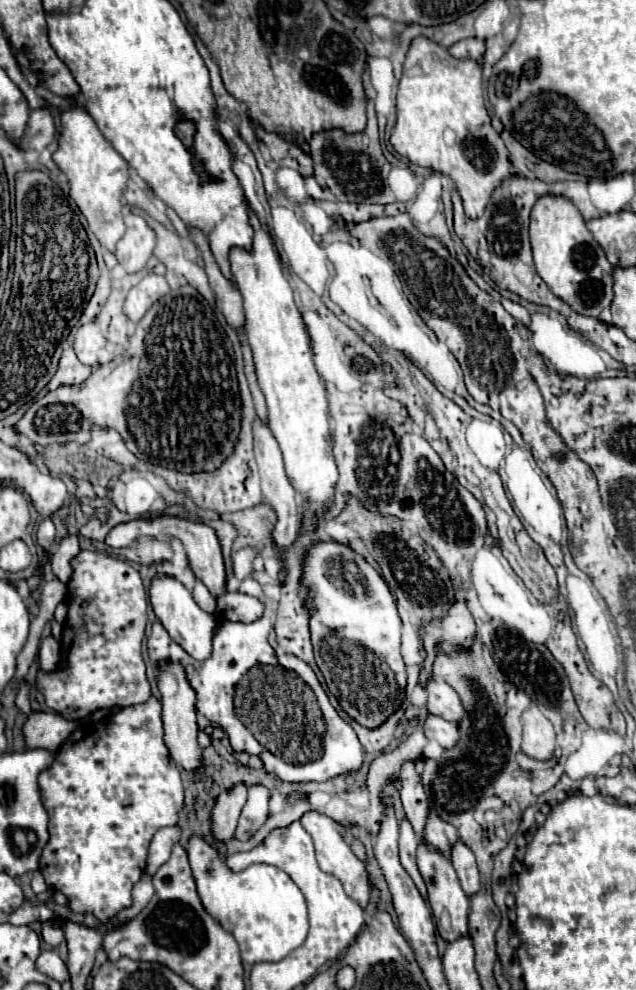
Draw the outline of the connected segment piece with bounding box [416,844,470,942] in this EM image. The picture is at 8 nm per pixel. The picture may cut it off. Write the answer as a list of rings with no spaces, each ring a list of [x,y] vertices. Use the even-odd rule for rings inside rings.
[[[420,844],[418,846],[418,852],[416,852],[416,860],[418,860],[418,870],[426,882],[426,888],[428,888],[428,904],[432,908],[432,914],[438,922],[438,930],[440,930],[440,936],[446,940],[446,942],[452,942],[452,940],[458,940],[460,936],[466,936],[468,934],[468,908],[470,908],[470,898],[462,892],[462,886],[458,884],[458,876],[452,868],[452,862],[442,856],[442,852],[438,852],[432,844]],[[442,912],[448,914],[448,920],[450,920],[450,930],[442,928],[440,926],[440,916]]]

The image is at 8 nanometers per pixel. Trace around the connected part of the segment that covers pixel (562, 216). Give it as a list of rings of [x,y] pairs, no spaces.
[[[542,196],[534,204],[532,216],[530,216],[530,242],[532,242],[536,272],[548,284],[550,292],[554,292],[554,296],[564,300],[574,312],[578,312],[582,316],[592,316],[592,318],[598,318],[600,312],[610,306],[612,284],[614,284],[614,278],[612,278],[614,266],[606,260],[602,246],[592,238],[590,230],[586,228],[582,214],[576,210],[576,206],[568,198],[564,198],[564,196]]]

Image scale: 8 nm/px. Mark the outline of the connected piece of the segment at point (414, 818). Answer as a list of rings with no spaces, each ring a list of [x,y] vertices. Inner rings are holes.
[[[410,760],[404,762],[398,780],[400,780],[400,798],[404,804],[406,818],[412,822],[414,830],[422,834],[426,816],[428,816],[428,802],[420,782],[420,774],[416,770],[416,762],[410,762]]]

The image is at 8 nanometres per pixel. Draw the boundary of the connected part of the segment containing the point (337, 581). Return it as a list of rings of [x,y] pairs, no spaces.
[[[316,542],[304,554],[302,588],[306,590],[304,608],[310,616],[310,640],[316,664],[324,674],[328,690],[358,724],[366,728],[380,726],[394,710],[400,708],[406,688],[406,668],[400,654],[402,622],[386,582],[350,546],[340,542]]]

